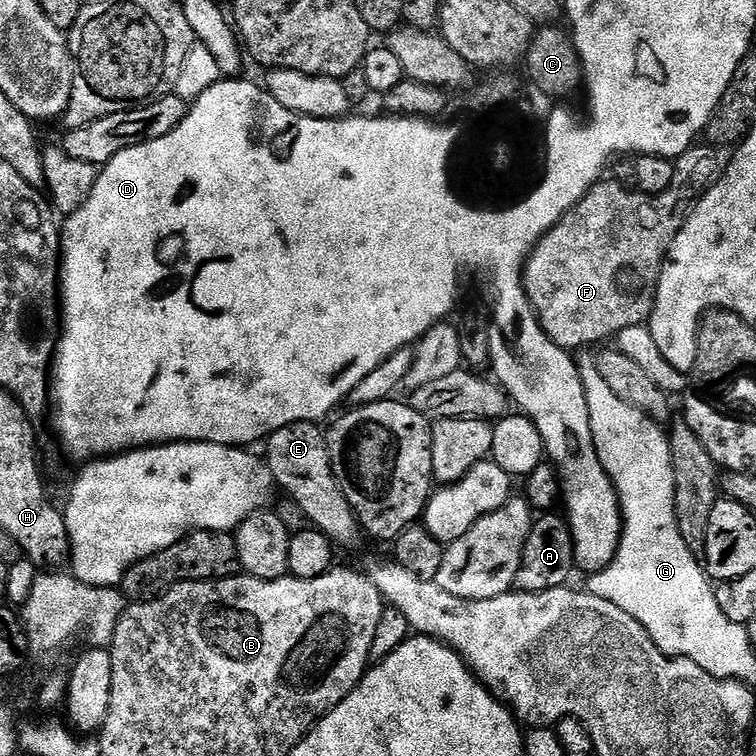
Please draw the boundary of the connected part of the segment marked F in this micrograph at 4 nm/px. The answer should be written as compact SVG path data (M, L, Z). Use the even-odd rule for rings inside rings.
M693 146L687 152L682 153L681 156L675 157L674 163L676 169L674 170L674 182L665 192L657 196L647 196L645 192L624 189L609 178L601 179L532 247L532 252L528 255L528 260L524 264L524 289L532 303L532 309L540 317L542 330L559 348L584 350L592 346L588 344L596 344L599 340L611 341L622 330L626 330L626 326L647 325L648 321L652 319L652 303L656 300L656 279L660 276L660 268L665 262L668 248L674 242L677 234L682 230L684 219L691 212L693 204L698 199L698 194L711 188L712 185L717 184L724 177L725 168L720 164L720 146L700 147Z

